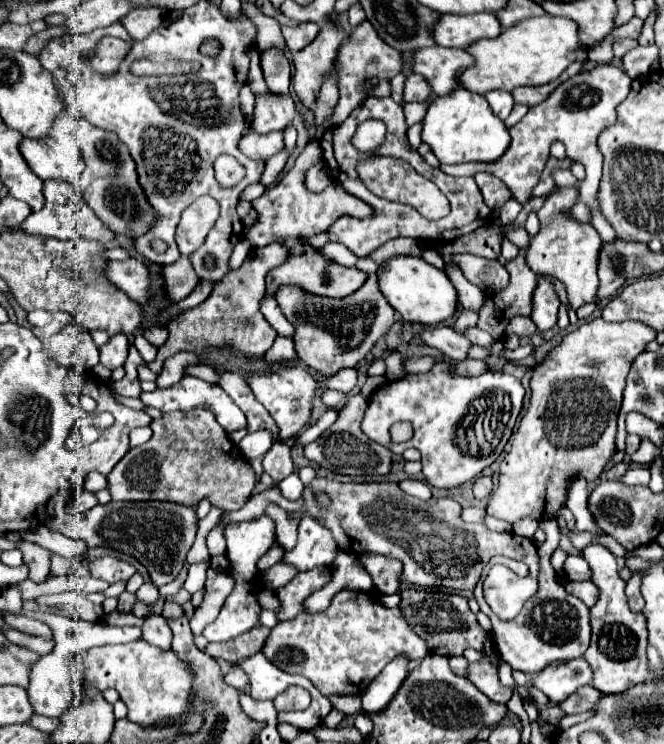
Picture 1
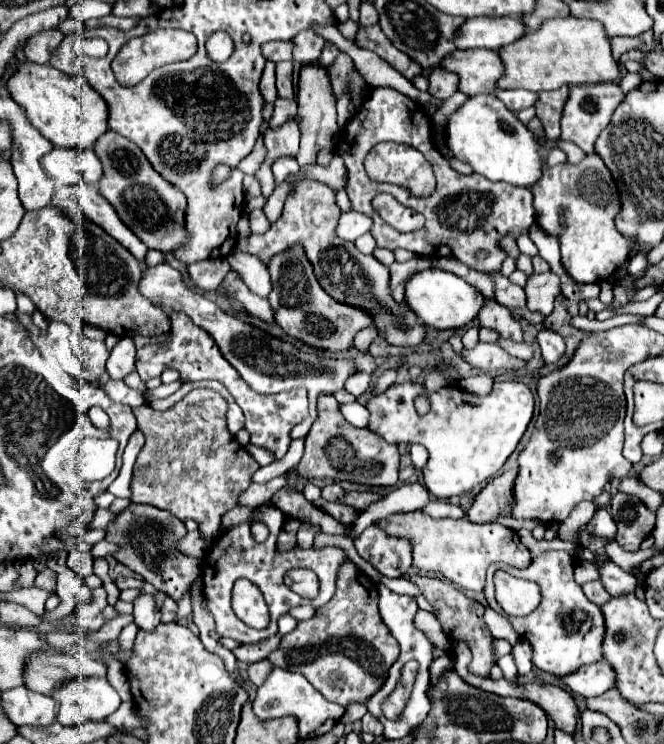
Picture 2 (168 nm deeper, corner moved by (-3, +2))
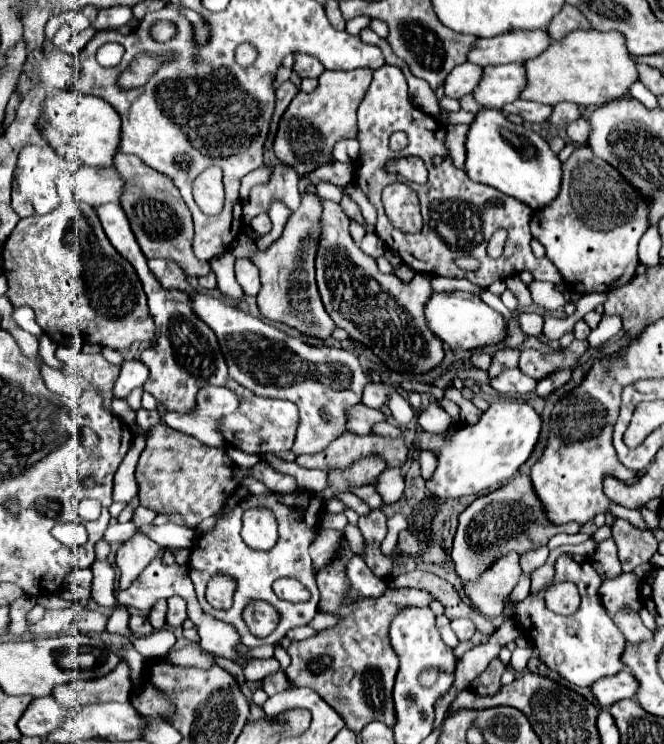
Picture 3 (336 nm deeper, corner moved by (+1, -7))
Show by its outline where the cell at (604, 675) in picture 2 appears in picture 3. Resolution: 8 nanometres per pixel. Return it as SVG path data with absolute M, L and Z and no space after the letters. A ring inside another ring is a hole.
M627 667L611 677L601 677L591 685L591 693L597 699L599 707L609 707L609 703L621 701L621 699L633 699L635 697L635 677Z

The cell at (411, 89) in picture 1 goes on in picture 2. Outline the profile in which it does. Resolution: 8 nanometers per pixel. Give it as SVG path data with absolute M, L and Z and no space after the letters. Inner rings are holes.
M435 68L429 76L429 94L433 98L445 100L457 92L457 82L459 80L455 78L455 74L451 74L443 68Z

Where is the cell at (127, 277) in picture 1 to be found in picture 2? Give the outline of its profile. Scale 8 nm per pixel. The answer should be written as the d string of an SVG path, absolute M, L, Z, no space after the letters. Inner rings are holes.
M169 264L151 266L145 270L139 290L145 298L149 298L155 306L163 310L183 310L197 326L205 328L217 342L221 354L229 360L229 364L239 372L239 376L261 394L277 394L291 388L305 388L309 398L309 416L305 422L293 428L291 438L305 438L317 418L315 402L321 392L339 392L347 378L357 372L357 364L353 360L341 358L329 350L315 350L311 346L293 346L293 342L273 338L261 328L253 328L245 318L233 316L223 312L215 302L207 300L203 294L191 290L185 282L179 270L171 268Z

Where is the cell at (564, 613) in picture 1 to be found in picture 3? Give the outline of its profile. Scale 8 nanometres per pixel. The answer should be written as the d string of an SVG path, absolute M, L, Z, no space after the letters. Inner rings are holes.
M561 555L555 561L553 583L561 583L561 581L573 581L579 587L581 605L573 615L563 617L553 611L547 611L543 591L539 591L539 593L525 597L521 603L513 603L507 597L503 617L519 621L527 639L533 639L533 643L539 651L539 659L551 671L555 671L557 675L561 675L565 681L569 681L573 685L589 687L595 679L615 675L623 669L621 653L625 647L625 639L623 639L623 633L619 631L619 627L615 627L613 619L603 611L603 607L599 607L597 589L601 585L601 579L595 573L595 569L587 557Z

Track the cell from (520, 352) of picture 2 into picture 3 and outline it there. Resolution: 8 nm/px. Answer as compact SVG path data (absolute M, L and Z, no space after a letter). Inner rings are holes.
M575 339L565 351L557 353L541 353L535 349L523 349L519 357L519 369L533 377L533 379L543 379L543 375L551 375L551 371L557 371L559 367L575 367L577 357L587 349L587 341Z

